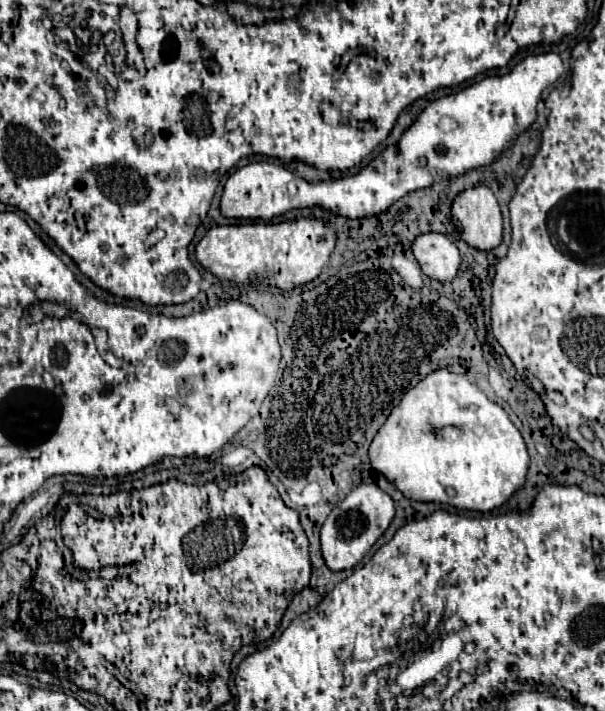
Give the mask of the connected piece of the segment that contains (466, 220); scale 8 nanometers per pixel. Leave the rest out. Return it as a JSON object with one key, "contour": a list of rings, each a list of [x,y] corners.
{"contour":[[[477,186],[477,188],[461,192],[453,202],[451,214],[453,214],[453,222],[459,222],[461,240],[465,240],[469,246],[487,252],[487,250],[493,250],[501,244],[501,240],[503,240],[503,218],[501,218],[497,198],[487,186]]]}

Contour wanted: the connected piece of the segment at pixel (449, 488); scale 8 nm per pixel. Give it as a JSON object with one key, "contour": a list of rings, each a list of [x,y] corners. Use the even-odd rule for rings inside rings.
{"contour":[[[447,370],[433,372],[403,396],[401,404],[375,434],[369,458],[371,466],[393,482],[395,488],[409,500],[451,504],[455,508],[479,512],[489,512],[505,504],[515,490],[525,486],[529,472],[525,440],[509,420],[507,412],[499,404],[491,402],[465,376]]]}

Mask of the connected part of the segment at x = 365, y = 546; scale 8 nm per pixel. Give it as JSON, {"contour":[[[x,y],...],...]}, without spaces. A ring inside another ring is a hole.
{"contour":[[[361,484],[349,492],[349,496],[331,510],[325,524],[321,526],[321,552],[327,568],[337,572],[357,566],[377,542],[377,538],[387,530],[393,514],[395,506],[391,496],[385,494],[377,484]]]}

